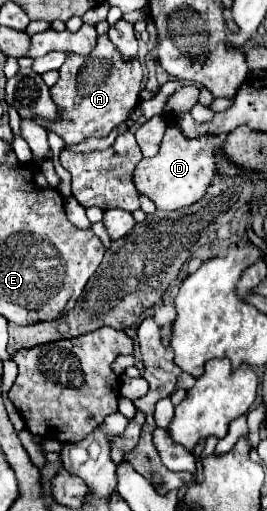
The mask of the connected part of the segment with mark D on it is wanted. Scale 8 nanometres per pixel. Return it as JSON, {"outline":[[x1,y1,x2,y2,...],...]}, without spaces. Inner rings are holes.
{"outline":[[167,116,167,132,159,152,153,158,143,158,135,168,135,186,147,194,157,210,185,208,203,198,215,176,215,152,221,148,221,136,201,136,189,140,181,134,181,128,173,116]]}

